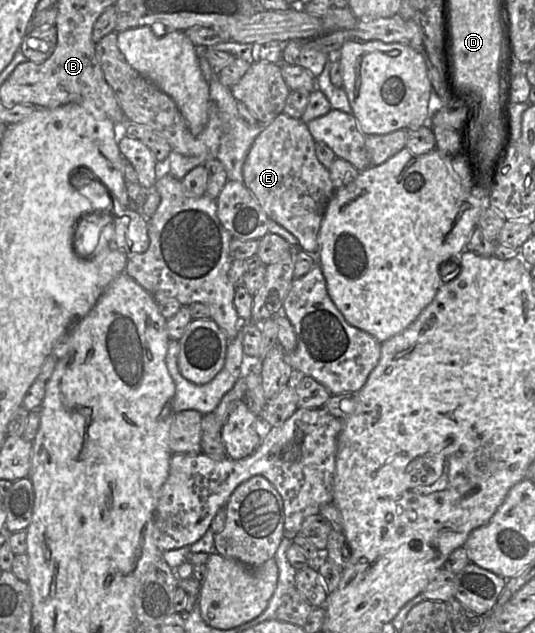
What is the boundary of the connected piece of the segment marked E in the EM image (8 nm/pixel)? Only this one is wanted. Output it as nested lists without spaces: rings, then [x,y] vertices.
[[[285,113],[279,114],[275,119],[273,119],[271,122],[269,122],[263,130],[258,134],[258,136],[255,138],[248,155],[246,157],[246,160],[243,164],[242,168],[242,175],[243,175],[243,183],[248,188],[248,190],[251,192],[251,194],[254,196],[254,198],[257,200],[259,205],[262,207],[262,209],[265,211],[267,217],[285,228],[287,231],[289,231],[296,239],[298,240],[298,248],[300,250],[303,250],[309,255],[316,255],[317,260],[317,252],[319,248],[319,231],[320,227],[325,215],[326,208],[328,206],[328,203],[332,197],[332,195],[335,192],[335,188],[333,186],[333,183],[330,179],[329,170],[325,168],[317,159],[316,152],[315,152],[315,141],[312,138],[308,126],[306,123],[304,123],[301,119],[294,119],[286,115]]]

